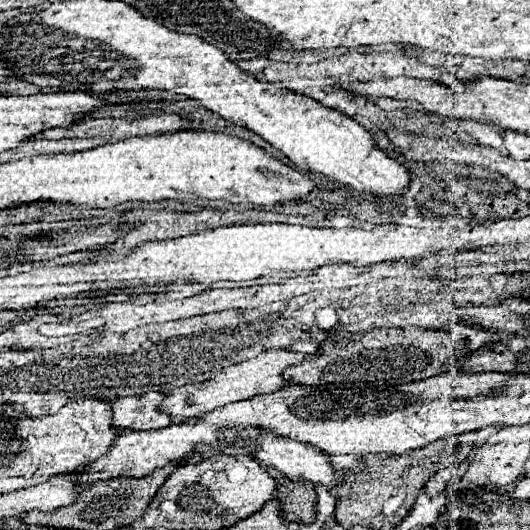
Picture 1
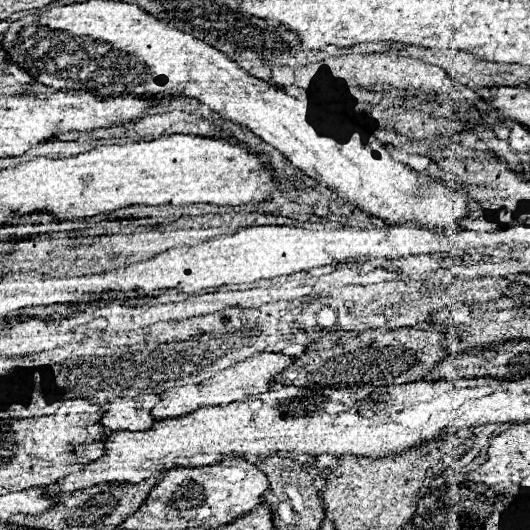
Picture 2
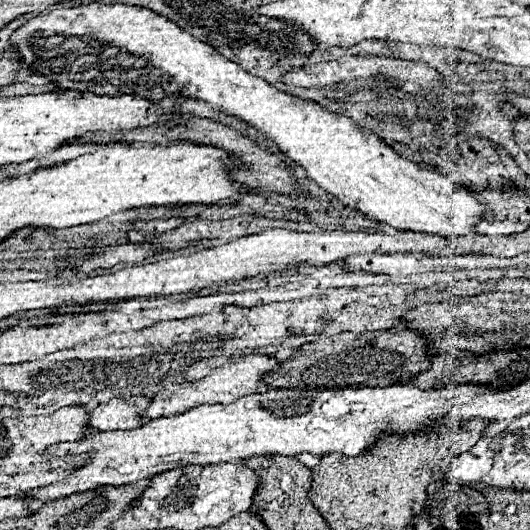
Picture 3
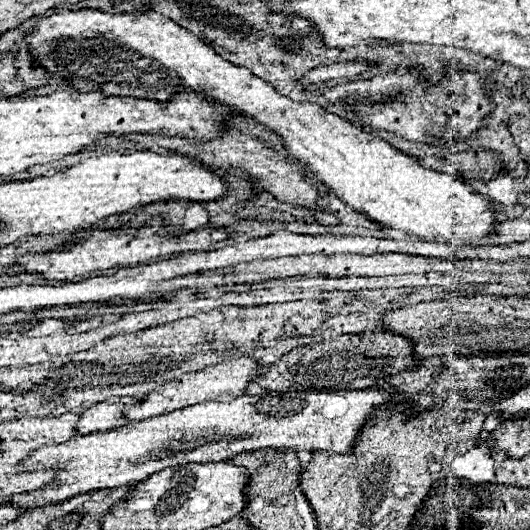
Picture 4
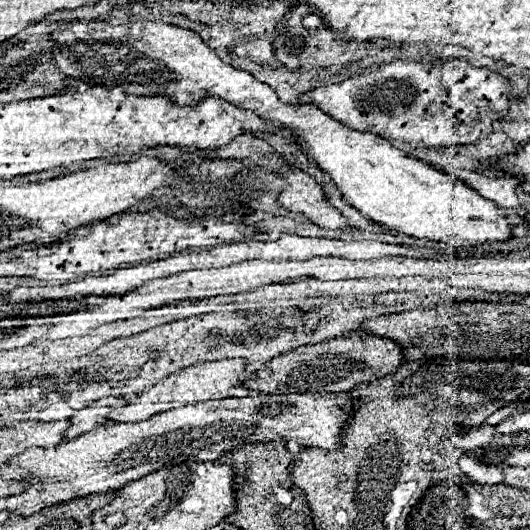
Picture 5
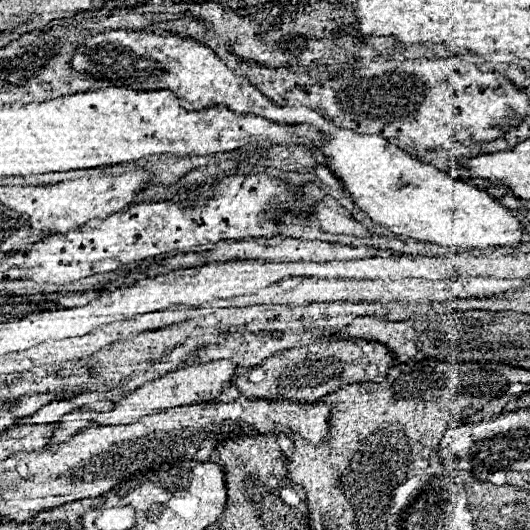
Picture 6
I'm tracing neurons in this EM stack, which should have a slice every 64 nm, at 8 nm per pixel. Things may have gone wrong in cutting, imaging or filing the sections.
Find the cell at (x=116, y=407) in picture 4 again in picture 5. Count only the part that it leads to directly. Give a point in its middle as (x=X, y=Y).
(x=88, y=420)

